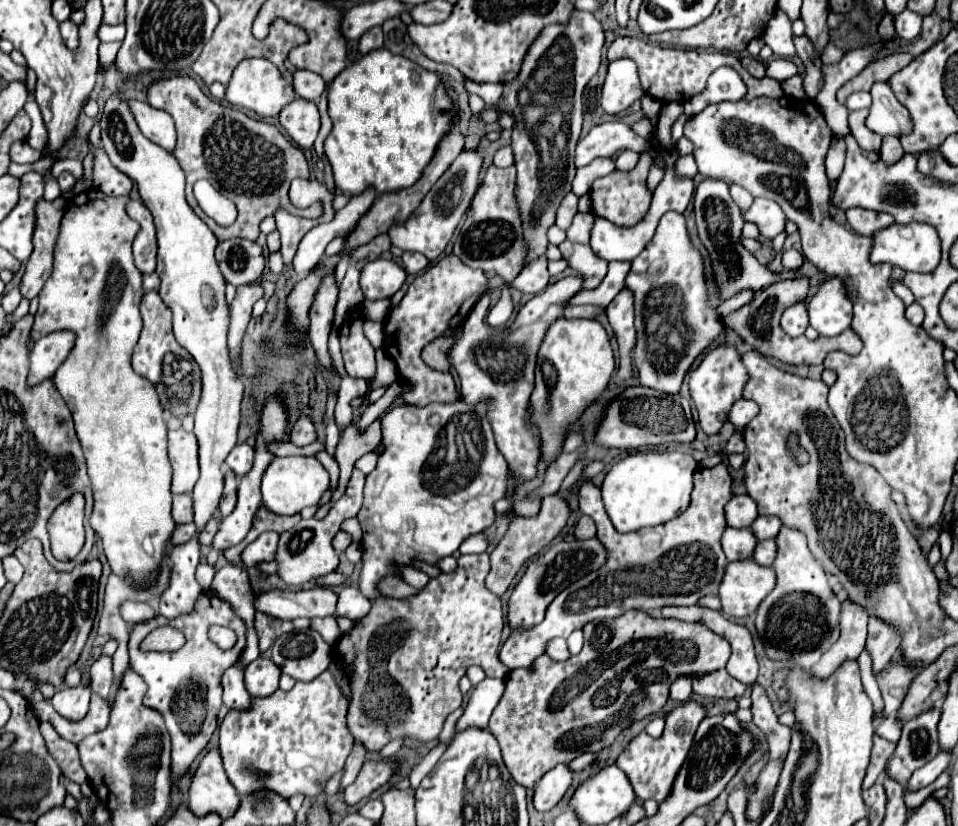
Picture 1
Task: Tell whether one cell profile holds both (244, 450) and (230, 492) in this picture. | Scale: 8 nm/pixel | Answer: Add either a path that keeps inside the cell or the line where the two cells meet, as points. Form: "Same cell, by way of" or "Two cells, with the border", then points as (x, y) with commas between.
Two cells, with the border (225, 469), (231, 468), (236, 473), (236, 476), (238, 476), (239, 479)

